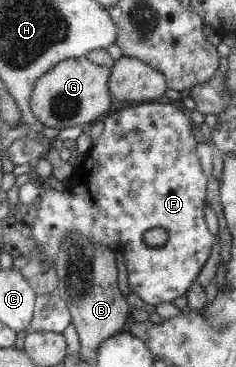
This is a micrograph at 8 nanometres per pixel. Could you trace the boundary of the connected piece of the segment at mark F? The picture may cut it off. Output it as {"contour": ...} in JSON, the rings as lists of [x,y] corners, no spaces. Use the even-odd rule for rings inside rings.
{"contour":[[[147,102],[104,116],[103,123],[103,134],[94,141],[88,156],[75,166],[72,178],[65,183],[67,191],[57,192],[42,184],[43,193],[36,204],[38,213],[31,236],[50,265],[54,264],[61,240],[67,232],[77,232],[87,240],[95,240],[115,254],[121,252],[127,262],[128,286],[133,293],[155,306],[165,301],[172,302],[176,297],[187,295],[217,242],[217,236],[209,232],[205,223],[203,209],[206,207],[208,177],[204,175],[197,157],[198,143],[189,113],[169,103]],[[155,227],[163,227],[167,232],[167,241],[162,246],[148,246],[143,239],[145,232]]]}

